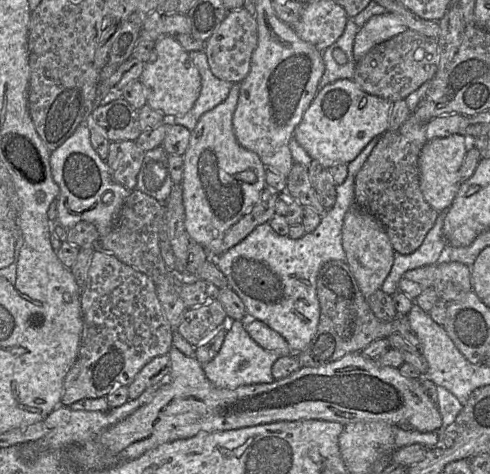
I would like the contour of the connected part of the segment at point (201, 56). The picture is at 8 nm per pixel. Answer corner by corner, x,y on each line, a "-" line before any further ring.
204,51
189,52
201,78
201,91
190,111
183,116
166,117
167,125
177,124
194,130
201,116
224,102
234,83
218,79
213,75

